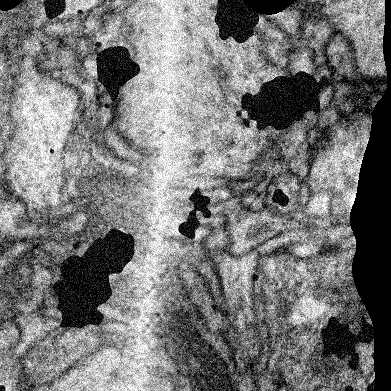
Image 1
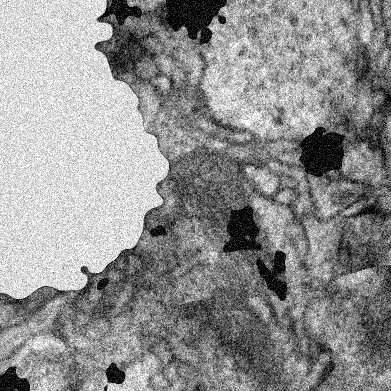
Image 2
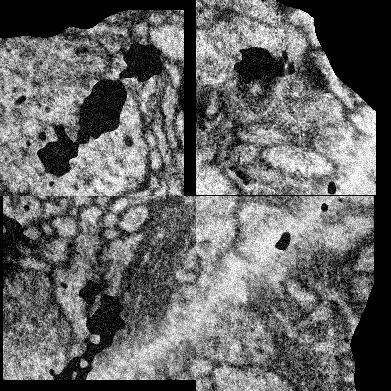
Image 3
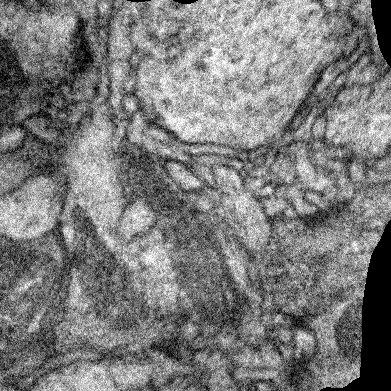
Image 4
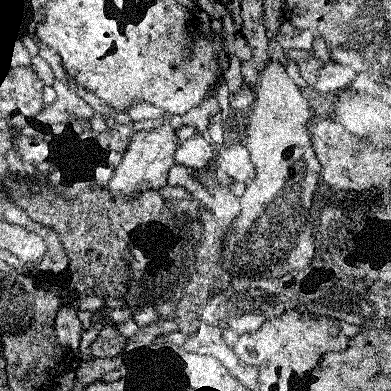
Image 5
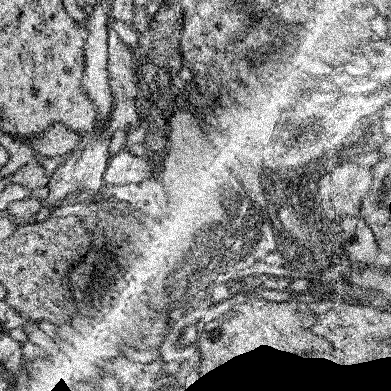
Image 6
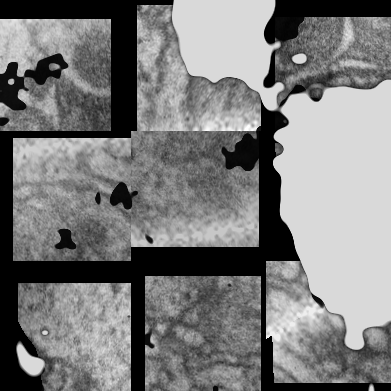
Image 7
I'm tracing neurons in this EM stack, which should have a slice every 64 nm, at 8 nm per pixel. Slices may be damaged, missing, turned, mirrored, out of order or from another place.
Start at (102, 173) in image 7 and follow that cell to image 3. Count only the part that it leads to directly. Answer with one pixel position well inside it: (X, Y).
(137, 216)

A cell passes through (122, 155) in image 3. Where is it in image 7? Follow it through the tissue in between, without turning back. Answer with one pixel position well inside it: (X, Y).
(112, 321)

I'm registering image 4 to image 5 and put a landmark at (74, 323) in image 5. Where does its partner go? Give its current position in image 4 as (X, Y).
(298, 339)

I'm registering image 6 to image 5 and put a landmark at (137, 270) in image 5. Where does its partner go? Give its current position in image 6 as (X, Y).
(69, 294)

